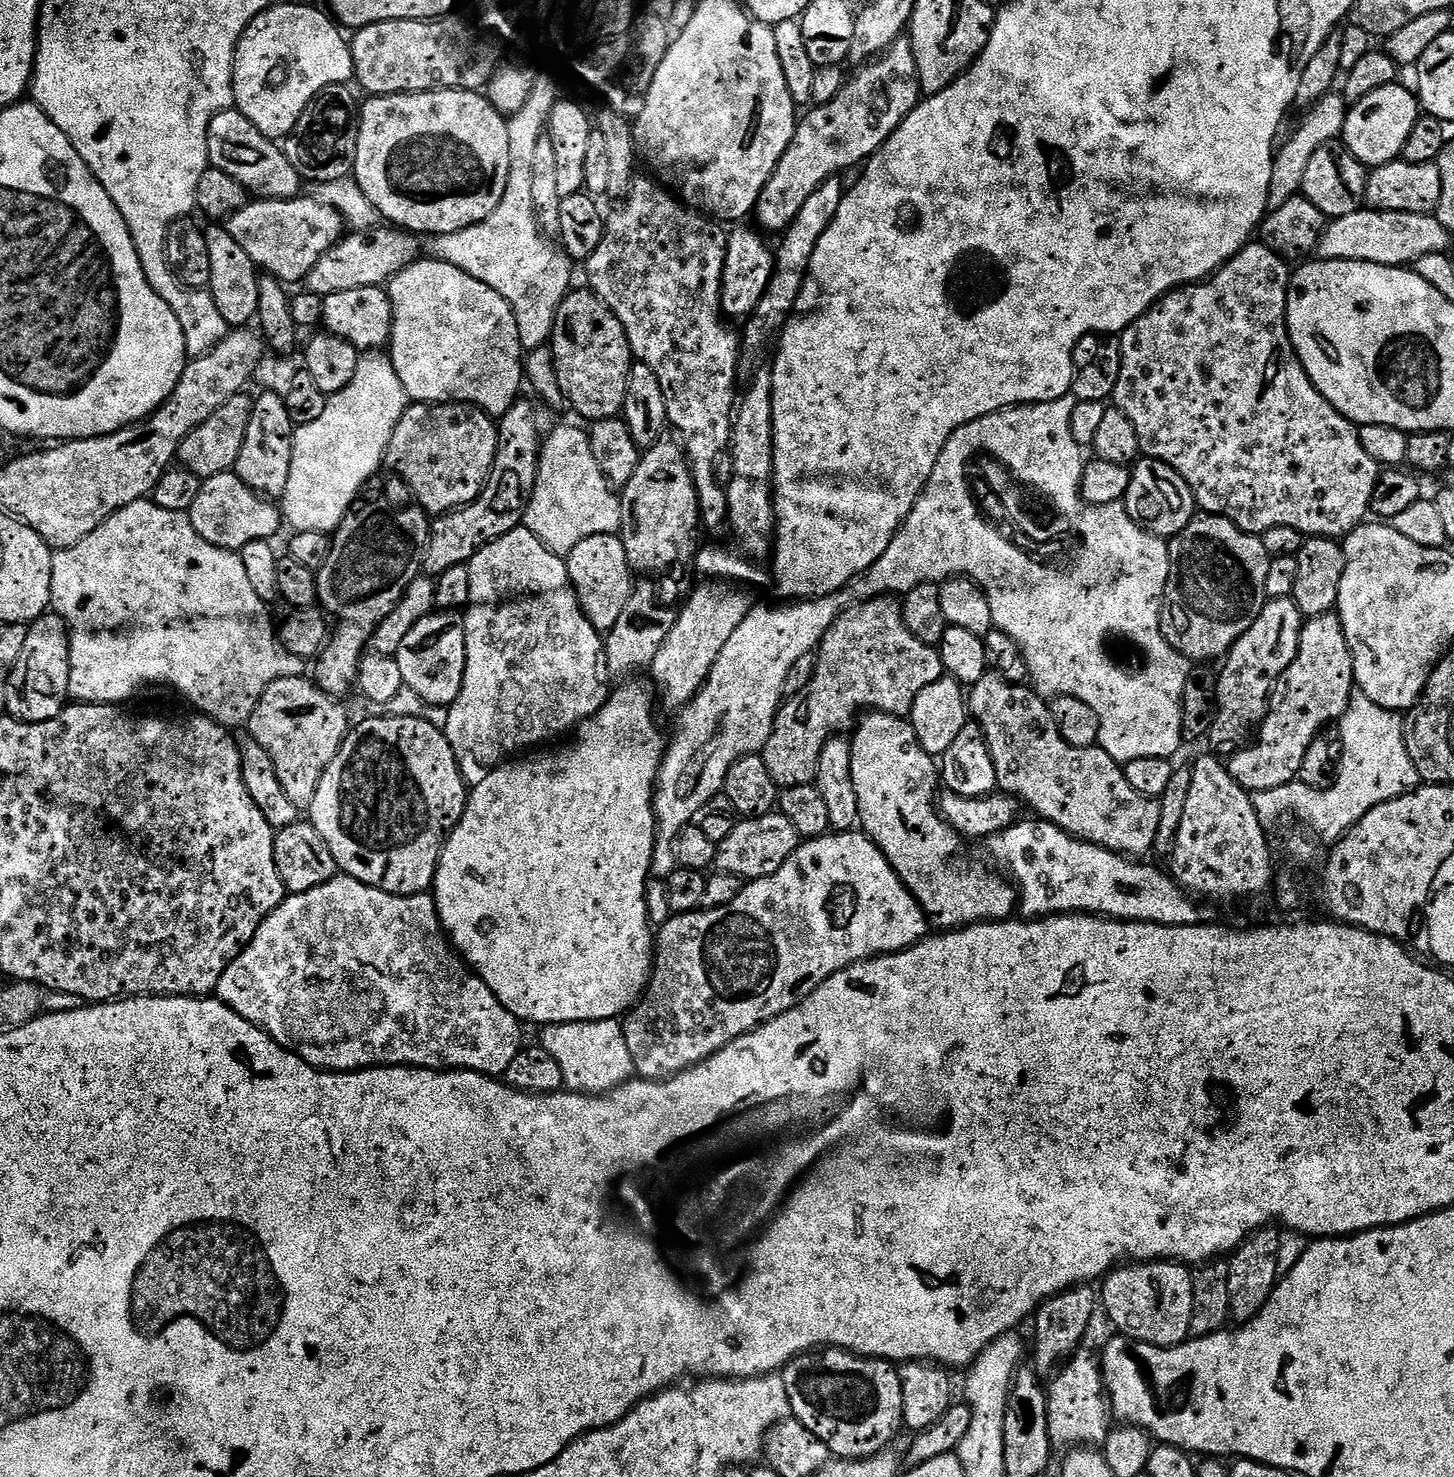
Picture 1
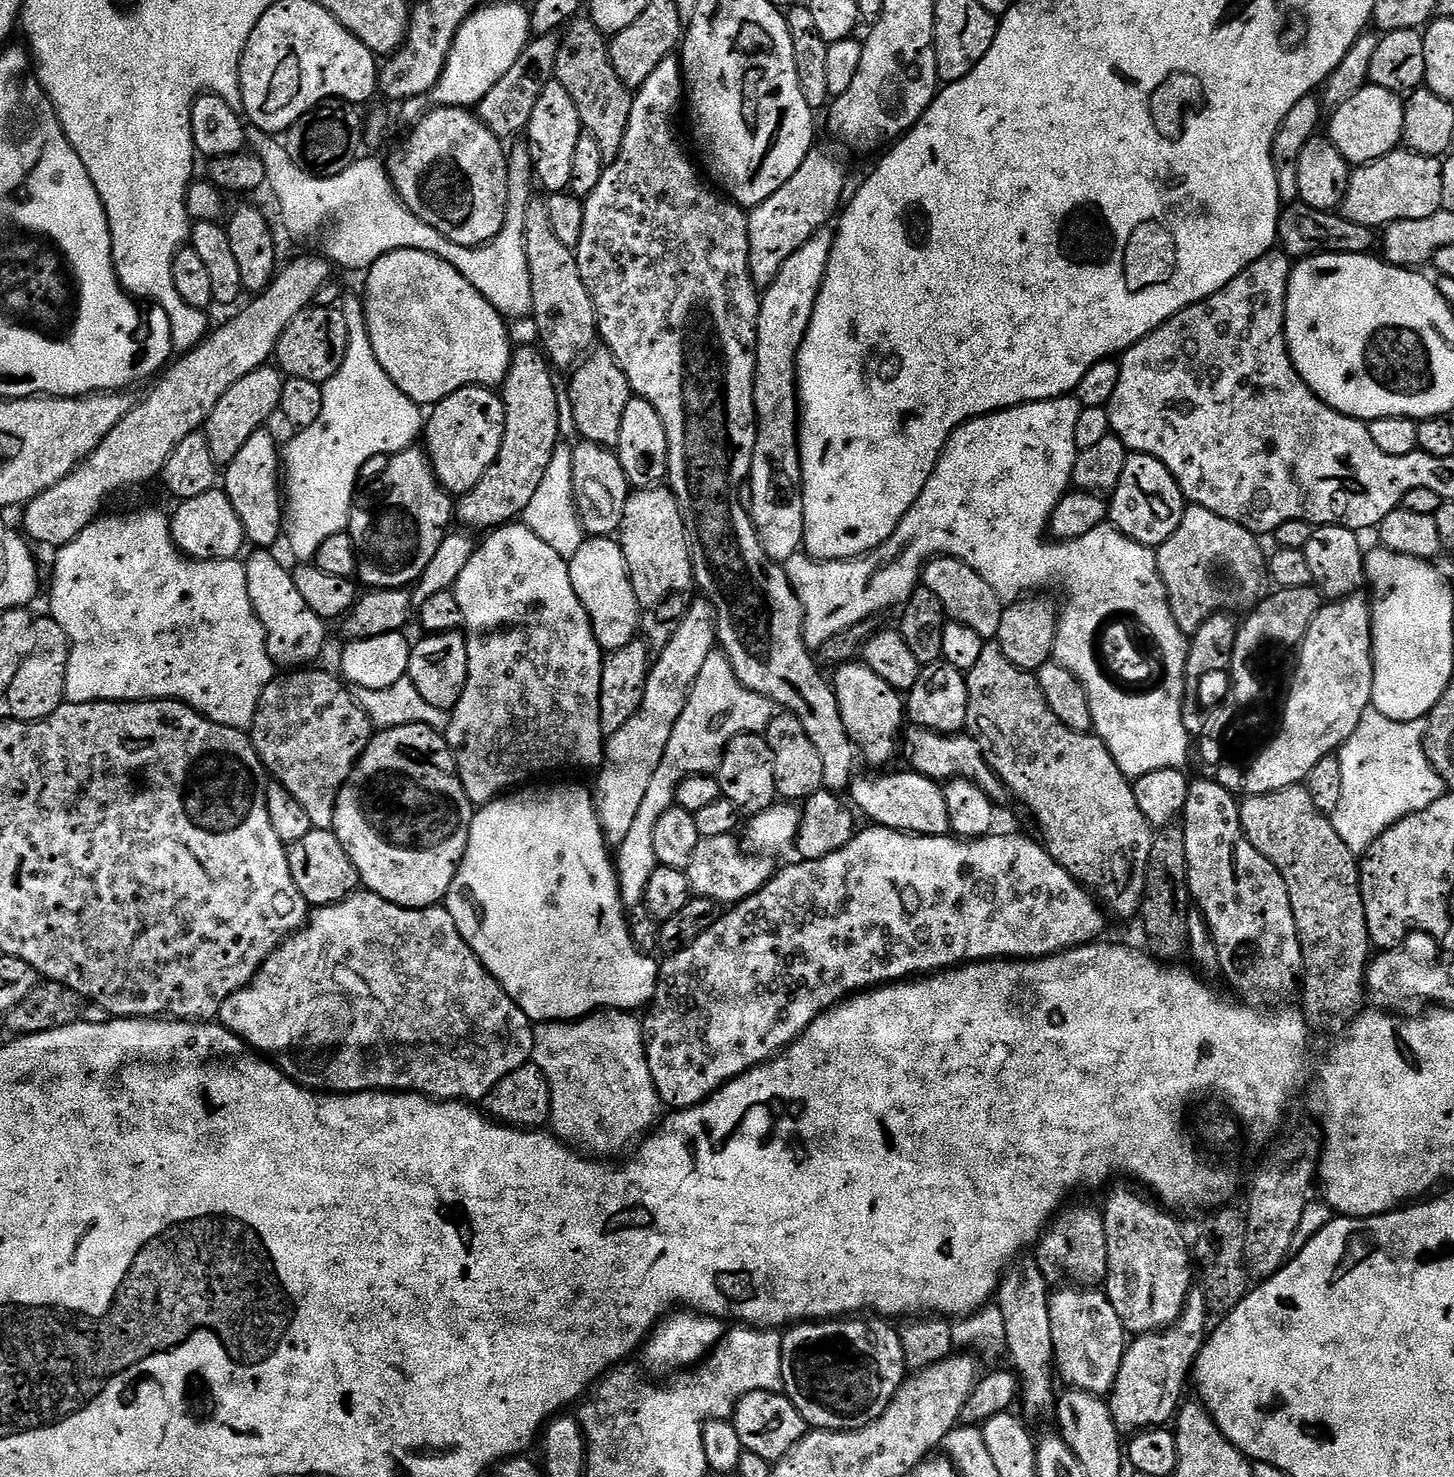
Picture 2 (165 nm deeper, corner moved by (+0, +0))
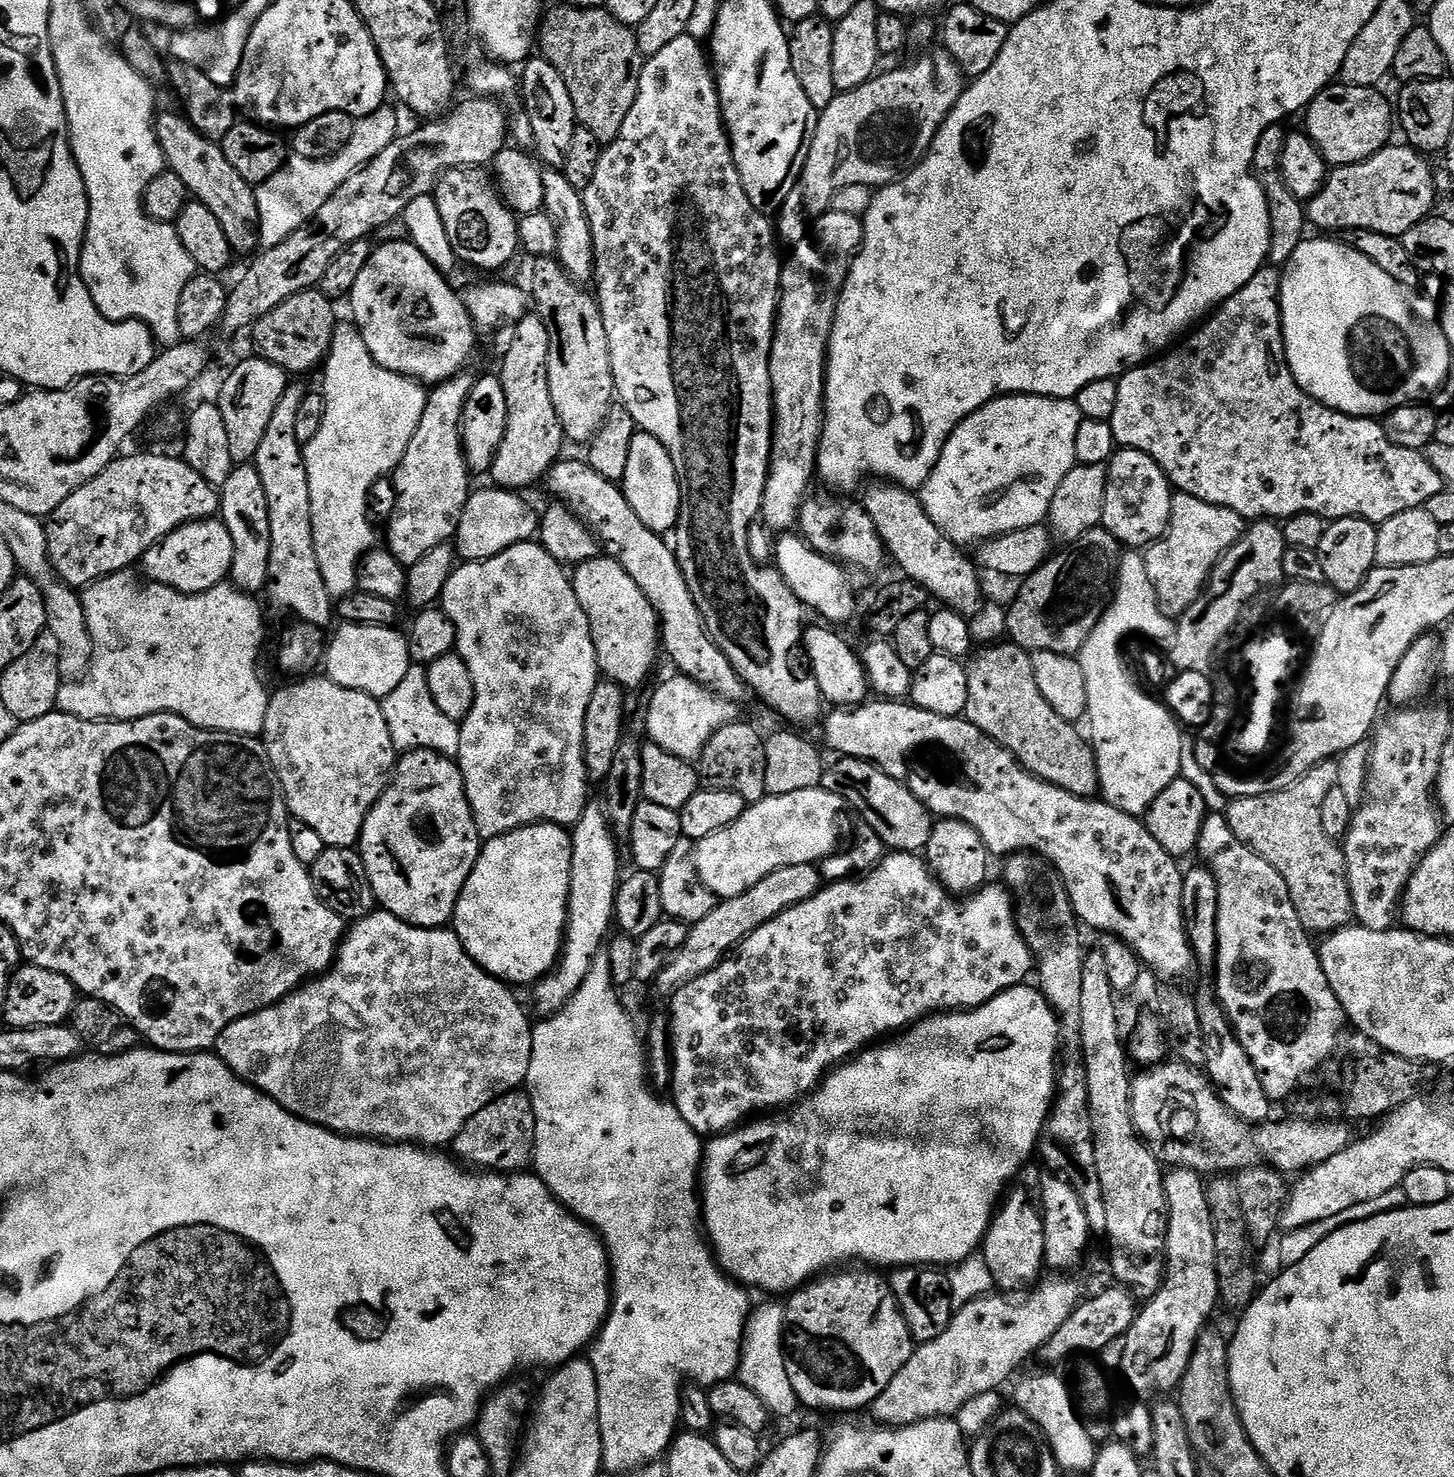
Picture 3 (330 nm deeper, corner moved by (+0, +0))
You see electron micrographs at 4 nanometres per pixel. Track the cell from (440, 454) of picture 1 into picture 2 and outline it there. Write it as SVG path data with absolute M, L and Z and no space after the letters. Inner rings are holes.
M463 388L439 400L427 413L422 444L440 485L456 498L474 490L498 458L505 430L504 402L493 389Z

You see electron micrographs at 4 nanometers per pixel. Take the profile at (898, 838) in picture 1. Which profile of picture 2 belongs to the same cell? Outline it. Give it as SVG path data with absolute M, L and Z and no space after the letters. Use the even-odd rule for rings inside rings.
M849 662L839 665L835 669L836 680L834 687L838 698L838 710L842 710L842 723L846 726L846 734L850 734L853 744L856 745L859 755L868 764L873 764L873 769L880 770L898 756L898 745L902 740L902 733L906 728L906 700L901 693L890 686L890 682L882 682L874 670L870 670L863 662Z

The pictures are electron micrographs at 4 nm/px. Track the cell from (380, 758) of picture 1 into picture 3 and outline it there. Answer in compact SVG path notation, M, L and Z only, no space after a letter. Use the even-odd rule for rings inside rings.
M419 748L413 752L403 753L397 759L395 769L390 777L390 783L376 800L376 804L366 814L364 825L360 831L358 851L364 860L366 874L370 878L370 886L376 895L376 903L383 911L394 914L398 918L402 918L406 923L413 924L419 928L442 928L455 917L458 898L474 870L477 858L480 857L481 847L482 837L478 834L476 823L474 822L474 814L470 810L470 802L466 798L464 779L460 773L459 763L453 757L444 756L441 752L433 750L433 748Z

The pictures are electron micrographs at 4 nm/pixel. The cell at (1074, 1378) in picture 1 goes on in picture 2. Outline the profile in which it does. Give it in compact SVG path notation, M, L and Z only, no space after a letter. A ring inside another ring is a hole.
M1092 1286L1057 1287L1049 1295L1048 1305L1050 1306L1050 1335L1054 1338L1054 1350L1056 1351L1055 1375L1059 1379L1061 1376L1068 1383L1069 1389L1107 1397L1118 1378L1118 1370L1122 1370L1122 1358L1126 1347L1124 1323L1122 1318L1118 1318L1118 1310L1114 1310L1114 1306L1103 1291Z

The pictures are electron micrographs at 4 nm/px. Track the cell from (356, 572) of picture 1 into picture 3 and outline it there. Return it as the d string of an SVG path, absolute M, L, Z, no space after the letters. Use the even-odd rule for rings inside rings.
M465 370L441 384L435 385L428 392L426 410L422 410L422 422L418 422L418 430L414 430L414 438L410 438L410 446L406 446L406 454L402 454L400 465L394 470L396 476L396 501L392 504L392 517L388 520L389 552L406 566L420 561L434 546L449 543L458 530L458 522L462 518L462 510L468 501L470 485L468 476L470 469L464 461L464 444L460 441L460 423L464 417L464 403L470 398L470 390L474 383L471 371Z

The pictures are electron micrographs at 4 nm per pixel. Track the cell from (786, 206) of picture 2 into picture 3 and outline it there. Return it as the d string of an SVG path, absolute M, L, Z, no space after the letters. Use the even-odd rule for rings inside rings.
M943 50L932 51L920 54L913 64L908 64L905 68L896 68L893 72L881 71L854 90L837 92L830 106L819 109L806 166L774 220L774 231L783 243L785 240L788 246L795 246L802 242L816 219L831 209L836 192L844 192L848 188L882 189L899 180L924 159L942 122L948 117L950 110L954 110L966 87L966 77L952 55Z

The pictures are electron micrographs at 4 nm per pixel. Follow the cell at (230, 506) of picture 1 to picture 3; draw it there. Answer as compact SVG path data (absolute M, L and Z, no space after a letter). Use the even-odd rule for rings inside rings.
M209 518L192 520L175 528L171 534L156 544L142 557L143 575L151 583L165 584L185 594L202 594L229 579L234 562L234 542L223 520Z

